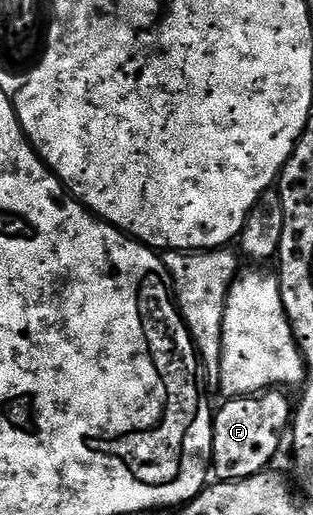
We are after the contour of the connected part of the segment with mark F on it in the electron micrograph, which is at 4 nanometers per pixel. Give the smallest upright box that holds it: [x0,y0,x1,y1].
[211,389,291,480]

